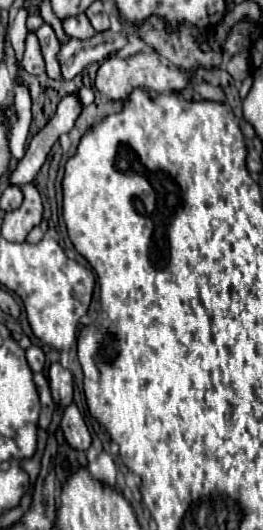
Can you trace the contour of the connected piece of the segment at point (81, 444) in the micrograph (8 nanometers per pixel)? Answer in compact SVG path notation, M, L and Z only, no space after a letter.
M70 404L68 408L64 408L64 416L62 416L62 432L64 432L64 438L66 442L74 448L74 450L80 450L80 452L86 452L90 448L90 432L84 424L84 418L82 414L78 412L76 404Z

